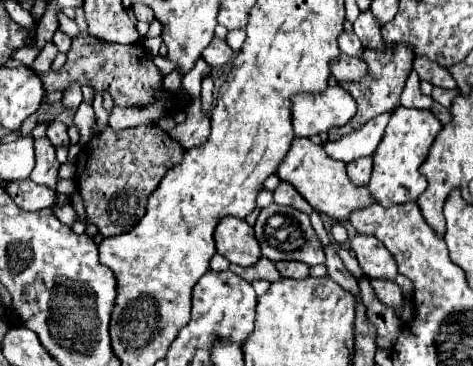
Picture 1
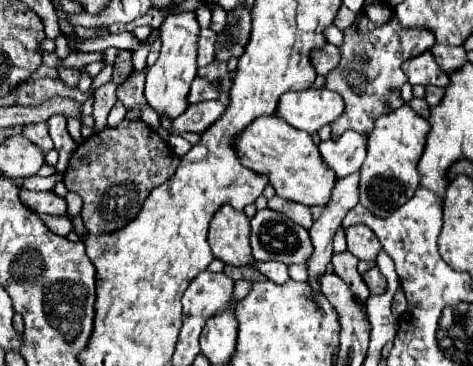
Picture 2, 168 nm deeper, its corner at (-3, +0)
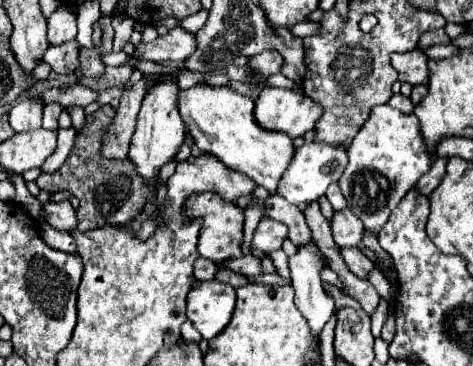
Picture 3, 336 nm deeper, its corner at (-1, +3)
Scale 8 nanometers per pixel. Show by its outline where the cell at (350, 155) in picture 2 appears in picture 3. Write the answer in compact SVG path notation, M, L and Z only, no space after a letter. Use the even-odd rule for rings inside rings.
M323 142L303 144L301 148L295 150L293 164L289 164L289 172L285 172L285 178L281 180L281 190L277 194L289 200L291 204L319 200L333 182L339 182L345 166L347 166L347 148L345 146L331 146Z

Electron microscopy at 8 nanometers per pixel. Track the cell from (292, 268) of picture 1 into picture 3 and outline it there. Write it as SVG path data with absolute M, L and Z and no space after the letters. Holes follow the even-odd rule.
M245 254L241 258L235 258L233 262L223 262L223 266L231 268L233 272L239 272L243 276L261 276L263 274L261 258L253 256L253 254Z

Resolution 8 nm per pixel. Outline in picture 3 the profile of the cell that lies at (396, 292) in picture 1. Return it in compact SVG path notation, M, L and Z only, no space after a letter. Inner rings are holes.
M341 250L341 252L343 252L343 258L345 258L349 270L351 270L353 274L357 274L359 278L367 280L367 278L369 278L369 272L375 268L375 266L371 264L371 260L369 260L361 250Z

